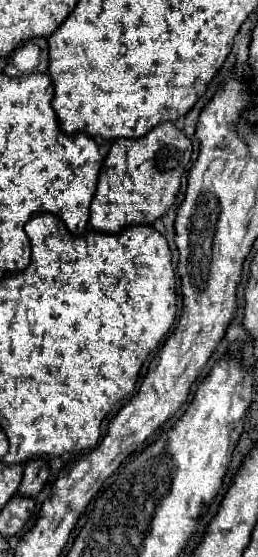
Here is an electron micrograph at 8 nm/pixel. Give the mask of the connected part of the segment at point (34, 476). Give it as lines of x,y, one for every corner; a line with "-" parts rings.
42,457
30,459
24,465
24,475
22,475
22,483
18,487
18,495
22,495
22,497
36,497
42,491
44,483
48,481
48,475
50,475
48,463

